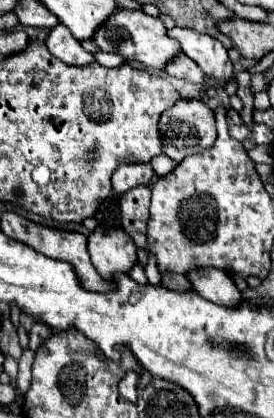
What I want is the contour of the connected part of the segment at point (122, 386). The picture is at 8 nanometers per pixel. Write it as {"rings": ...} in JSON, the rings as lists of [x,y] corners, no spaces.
{"rings":[[[133,370],[123,376],[123,380],[119,382],[119,394],[121,394],[123,400],[127,400],[127,402],[135,402],[137,400],[139,376],[141,376],[141,372],[133,372]]]}

